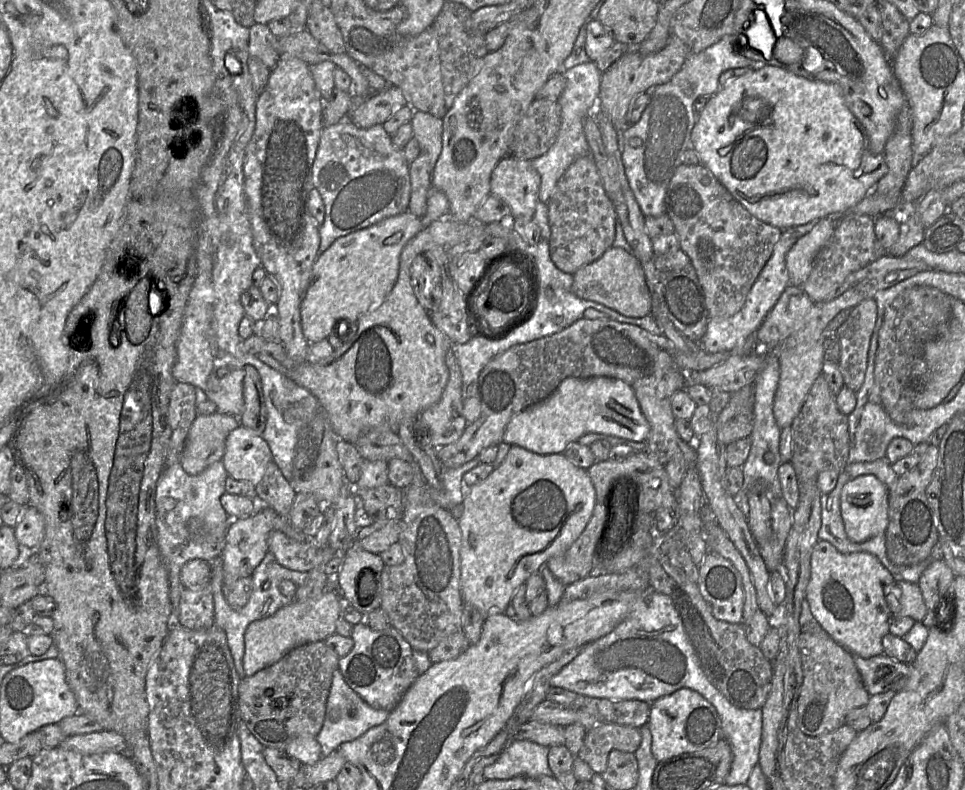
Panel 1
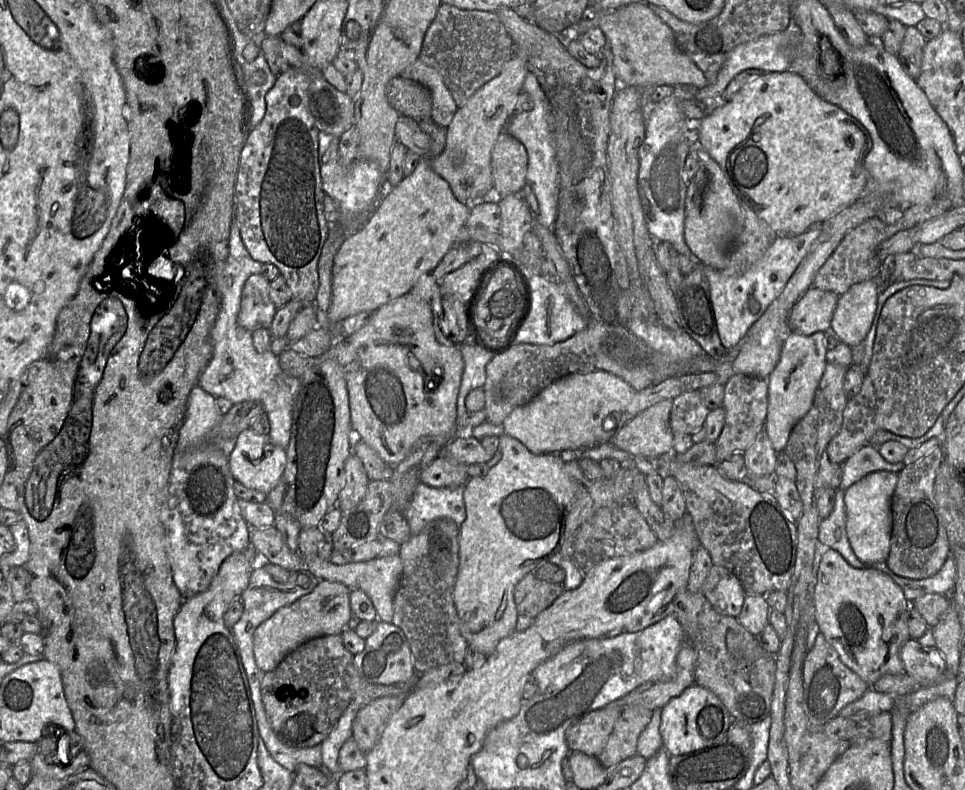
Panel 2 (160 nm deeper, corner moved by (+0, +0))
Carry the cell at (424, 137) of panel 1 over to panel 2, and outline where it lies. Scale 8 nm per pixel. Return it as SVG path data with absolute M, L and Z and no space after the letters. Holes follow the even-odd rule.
M422 119L418 122L420 129L429 135L433 140L432 146L432 157L429 158L421 158L418 166L414 170L414 172L407 177L404 177L402 182L393 189L386 189L383 191L382 197L378 202L378 207L376 208L375 212L373 213L372 217L368 221L368 223L358 232L347 236L343 244L340 246L339 250L337 251L334 257L334 263L332 268L332 296L331 296L331 303L328 309L328 319L331 325L340 324L344 319L356 315L360 312L370 312L373 313L377 309L385 306L391 301L397 300L398 298L402 297L403 295L407 294L412 290L414 284L418 281L418 279L427 273L432 273L447 252L457 245L458 235L461 229L466 225L466 221L470 214L470 205L463 204L457 200L455 195L452 192L452 189L449 183L444 180L441 176L436 174L432 167L431 167L431 160L433 157L440 155L446 145L446 129L442 126L437 125L432 119Z

